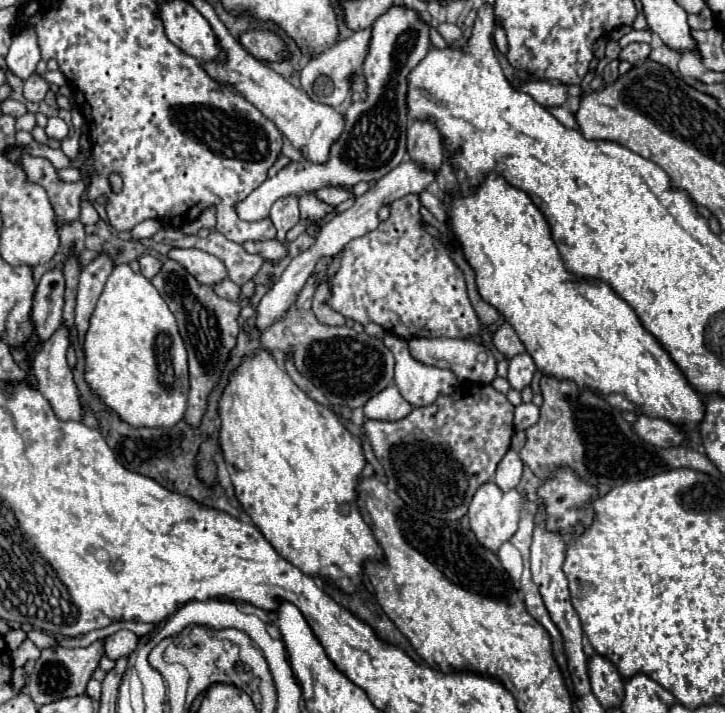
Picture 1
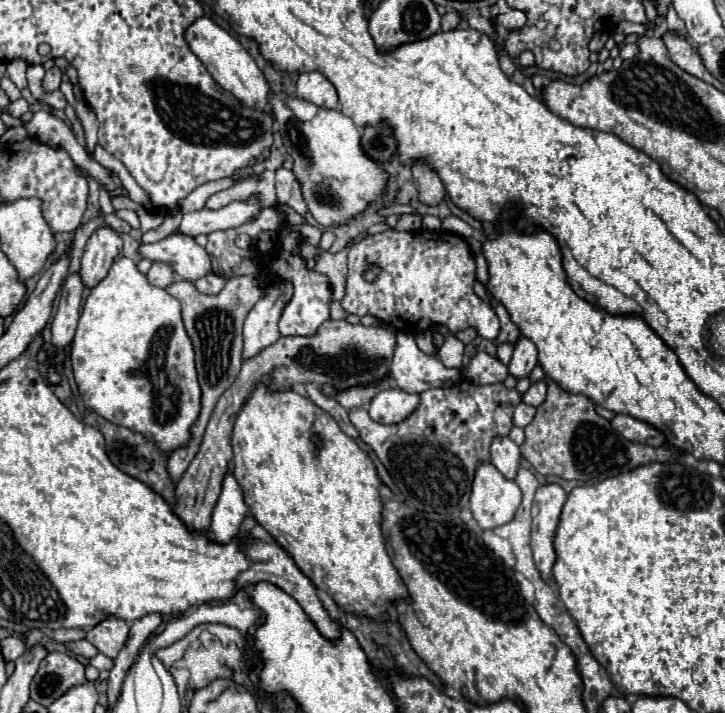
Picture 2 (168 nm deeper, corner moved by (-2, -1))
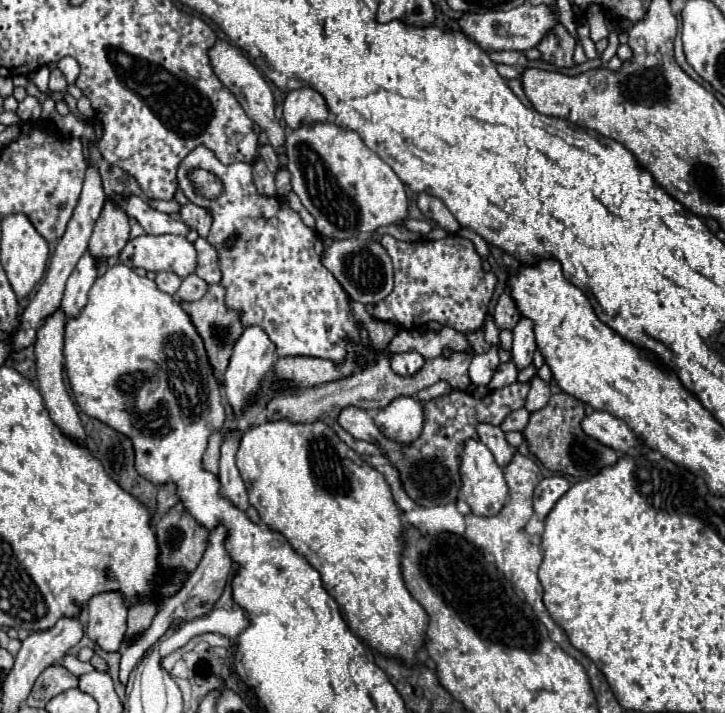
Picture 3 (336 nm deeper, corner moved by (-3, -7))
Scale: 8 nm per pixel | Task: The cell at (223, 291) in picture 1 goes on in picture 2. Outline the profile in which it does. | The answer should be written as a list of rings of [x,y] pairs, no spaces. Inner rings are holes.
[[[207,274],[207,276],[199,278],[195,282],[195,286],[203,294],[217,294],[217,292],[221,292],[221,288],[225,288],[225,278],[221,278],[217,274]]]

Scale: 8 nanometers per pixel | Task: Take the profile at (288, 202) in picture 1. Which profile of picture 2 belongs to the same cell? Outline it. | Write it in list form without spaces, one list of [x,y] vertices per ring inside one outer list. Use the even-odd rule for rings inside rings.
[[[279,168],[277,170],[275,190],[277,190],[277,202],[279,204],[289,206],[299,216],[305,216],[307,214],[307,204],[305,204],[305,198],[301,194],[301,186],[299,186],[299,182],[293,176],[291,170],[285,170],[285,168]]]

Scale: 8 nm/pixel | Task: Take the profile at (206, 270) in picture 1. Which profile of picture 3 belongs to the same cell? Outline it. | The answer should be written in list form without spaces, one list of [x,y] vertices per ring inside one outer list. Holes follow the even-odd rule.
[[[142,234],[120,250],[118,260],[130,268],[172,270],[178,276],[188,276],[196,270],[196,250],[184,236],[150,236]]]

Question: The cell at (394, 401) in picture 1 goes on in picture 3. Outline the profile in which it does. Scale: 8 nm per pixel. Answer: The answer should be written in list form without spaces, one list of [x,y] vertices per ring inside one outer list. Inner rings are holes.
[[[414,396],[396,398],[386,408],[374,414],[374,424],[388,440],[408,446],[422,432],[422,406]]]

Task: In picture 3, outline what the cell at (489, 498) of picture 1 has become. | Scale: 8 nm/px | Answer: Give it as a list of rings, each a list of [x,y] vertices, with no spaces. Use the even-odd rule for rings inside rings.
[[[468,438],[464,442],[462,454],[460,454],[460,480],[462,480],[462,498],[470,504],[472,512],[478,516],[494,516],[502,510],[502,506],[508,500],[508,486],[502,474],[502,468],[496,464],[492,452],[474,438]]]

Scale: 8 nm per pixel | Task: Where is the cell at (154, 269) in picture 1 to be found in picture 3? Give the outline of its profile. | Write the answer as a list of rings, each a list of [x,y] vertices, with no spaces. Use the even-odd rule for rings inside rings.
[[[158,272],[158,274],[156,274],[156,284],[158,284],[158,288],[160,288],[162,292],[174,294],[174,292],[178,290],[180,282],[182,282],[182,278],[180,278],[178,274],[174,274],[174,272]]]

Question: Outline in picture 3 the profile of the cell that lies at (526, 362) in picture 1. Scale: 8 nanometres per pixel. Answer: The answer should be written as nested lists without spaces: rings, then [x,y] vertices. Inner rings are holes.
[[[520,318],[514,332],[514,344],[512,344],[512,360],[518,366],[518,370],[532,364],[532,356],[536,350],[534,342],[534,324],[528,318]]]

